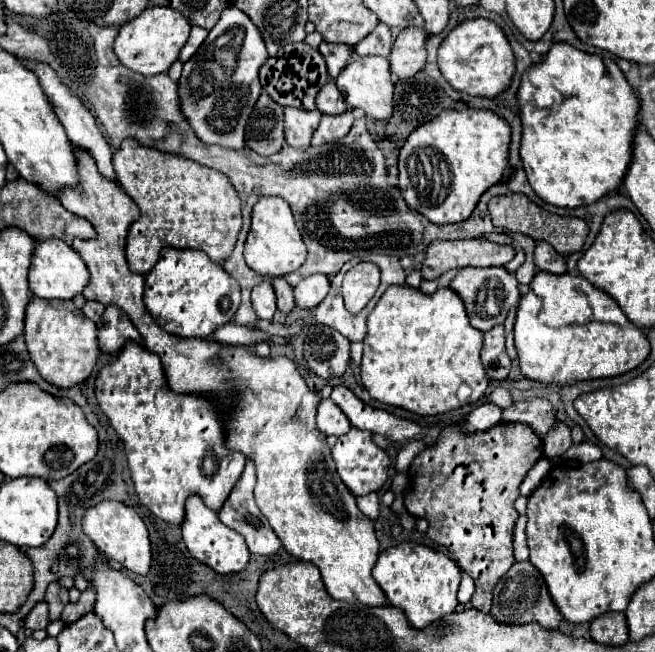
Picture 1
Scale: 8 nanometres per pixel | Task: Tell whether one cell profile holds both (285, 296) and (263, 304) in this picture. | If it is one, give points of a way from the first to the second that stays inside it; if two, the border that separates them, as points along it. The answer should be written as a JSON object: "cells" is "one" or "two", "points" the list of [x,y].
{"cells":"two","points":[[269,279],[269,281],[272,283],[277,298],[277,308]]}

